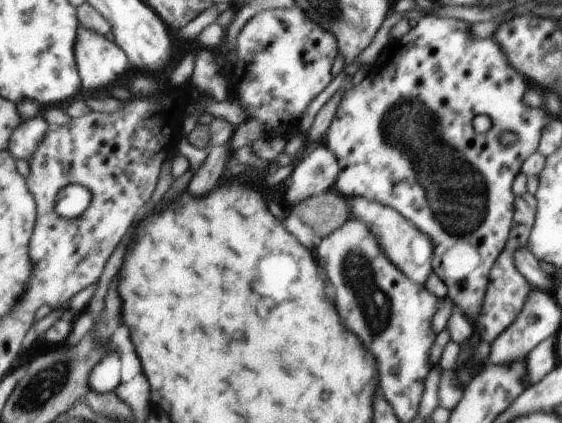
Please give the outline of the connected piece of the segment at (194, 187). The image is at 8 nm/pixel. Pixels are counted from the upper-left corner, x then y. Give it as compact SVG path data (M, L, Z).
M227 144L217 145L217 147L207 149L207 157L205 157L203 165L199 167L197 173L193 175L193 179L187 185L189 193L201 195L203 191L211 189L221 179L223 167L225 167L230 151Z

